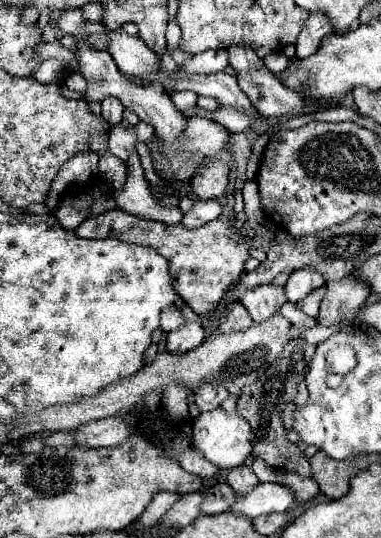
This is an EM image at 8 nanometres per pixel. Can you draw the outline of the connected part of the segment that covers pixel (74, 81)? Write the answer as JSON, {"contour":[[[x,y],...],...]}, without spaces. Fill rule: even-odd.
{"contour":[[[71,72],[71,74],[67,76],[65,86],[71,88],[71,90],[75,90],[75,92],[79,92],[81,96],[85,96],[85,92],[87,92],[87,80],[85,80],[81,74],[77,74],[77,72]]]}

